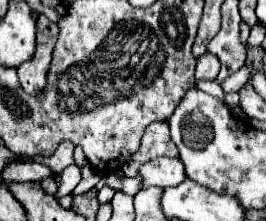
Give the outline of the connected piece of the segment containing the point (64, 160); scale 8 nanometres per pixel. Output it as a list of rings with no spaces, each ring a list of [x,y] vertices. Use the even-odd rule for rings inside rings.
[[[63,140],[59,146],[57,146],[57,150],[51,154],[51,156],[23,156],[23,154],[17,154],[17,160],[19,162],[41,162],[41,164],[45,164],[45,166],[49,166],[51,170],[53,170],[53,174],[61,174],[63,172],[63,168],[67,168],[69,164],[73,164],[73,148],[75,148],[75,144],[73,142],[69,142],[69,140]]]

